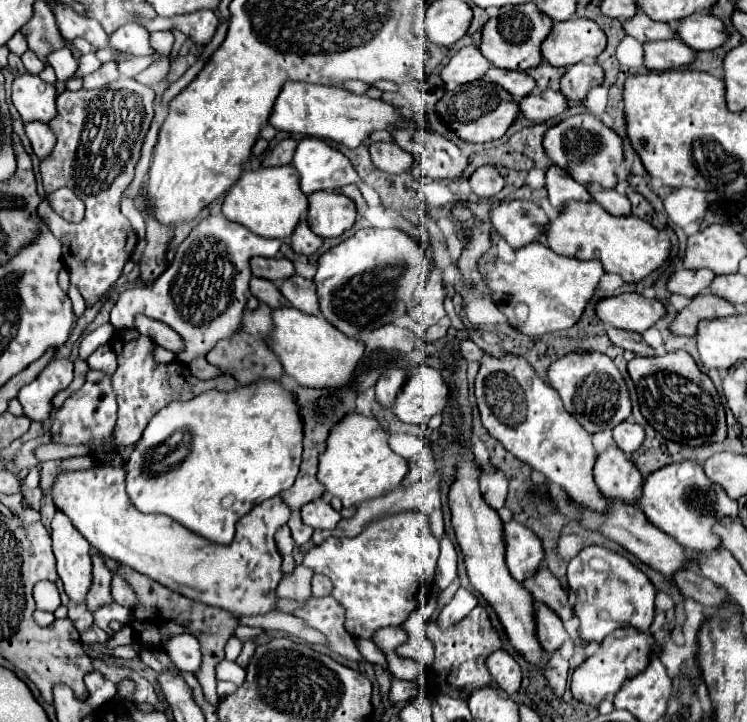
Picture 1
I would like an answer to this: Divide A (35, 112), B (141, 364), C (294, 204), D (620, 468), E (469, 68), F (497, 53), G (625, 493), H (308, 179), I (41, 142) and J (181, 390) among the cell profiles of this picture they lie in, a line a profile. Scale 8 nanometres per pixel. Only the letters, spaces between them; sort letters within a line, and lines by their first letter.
A
B J
C
D G
E
F
H
I

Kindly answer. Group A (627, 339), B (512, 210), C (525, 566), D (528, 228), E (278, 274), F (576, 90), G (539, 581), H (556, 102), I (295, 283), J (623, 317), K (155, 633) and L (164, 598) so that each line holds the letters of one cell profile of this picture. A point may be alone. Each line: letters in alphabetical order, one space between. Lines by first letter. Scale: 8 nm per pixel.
A
B D
C
E
F
G
H
I
J
K L

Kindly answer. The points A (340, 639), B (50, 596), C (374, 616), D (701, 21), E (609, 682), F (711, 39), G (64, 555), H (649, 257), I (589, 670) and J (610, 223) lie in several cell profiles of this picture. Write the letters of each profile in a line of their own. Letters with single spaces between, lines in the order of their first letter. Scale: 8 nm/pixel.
A
B
C
D F
E I
G
H J

